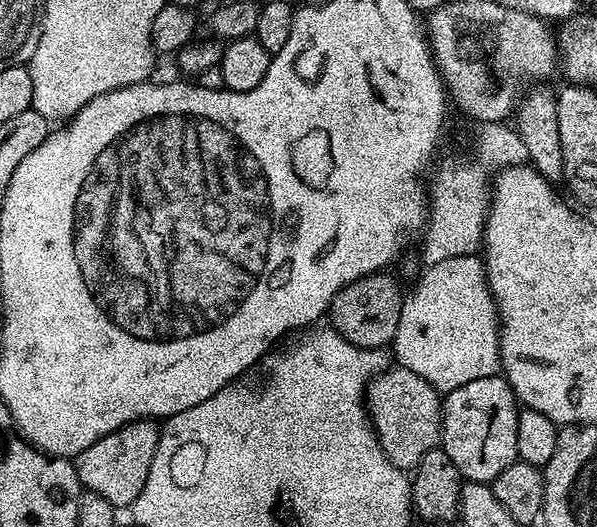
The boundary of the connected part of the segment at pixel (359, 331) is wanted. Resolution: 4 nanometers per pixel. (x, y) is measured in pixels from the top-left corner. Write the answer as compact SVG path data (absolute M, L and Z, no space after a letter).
M391 274L363 276L346 284L333 298L329 309L330 327L350 343L365 349L386 349L397 334L397 322L401 322L401 310L405 292Z

